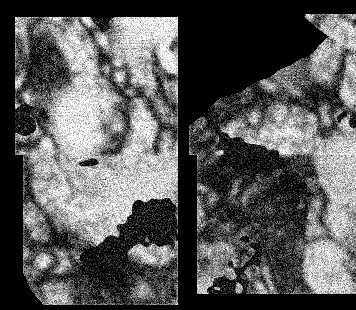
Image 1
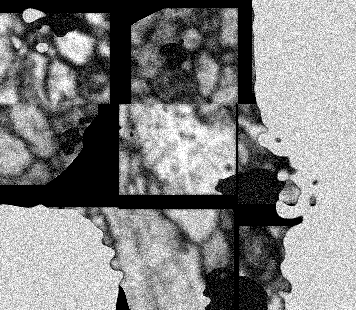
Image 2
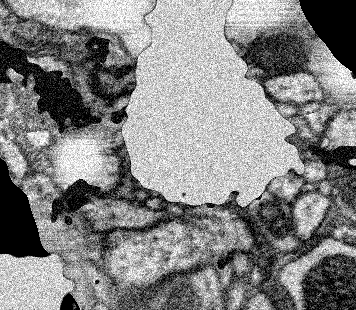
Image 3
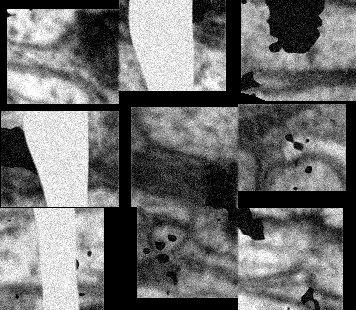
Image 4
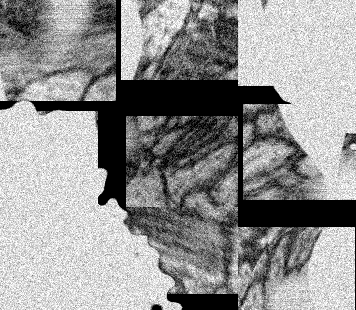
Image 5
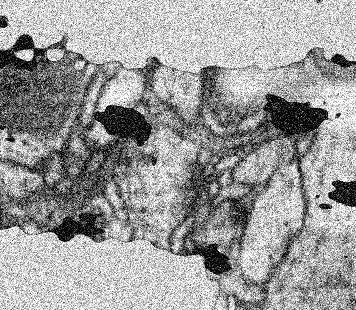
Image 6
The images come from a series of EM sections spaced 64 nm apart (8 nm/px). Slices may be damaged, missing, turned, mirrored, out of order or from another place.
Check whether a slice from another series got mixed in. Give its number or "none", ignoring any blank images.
4

